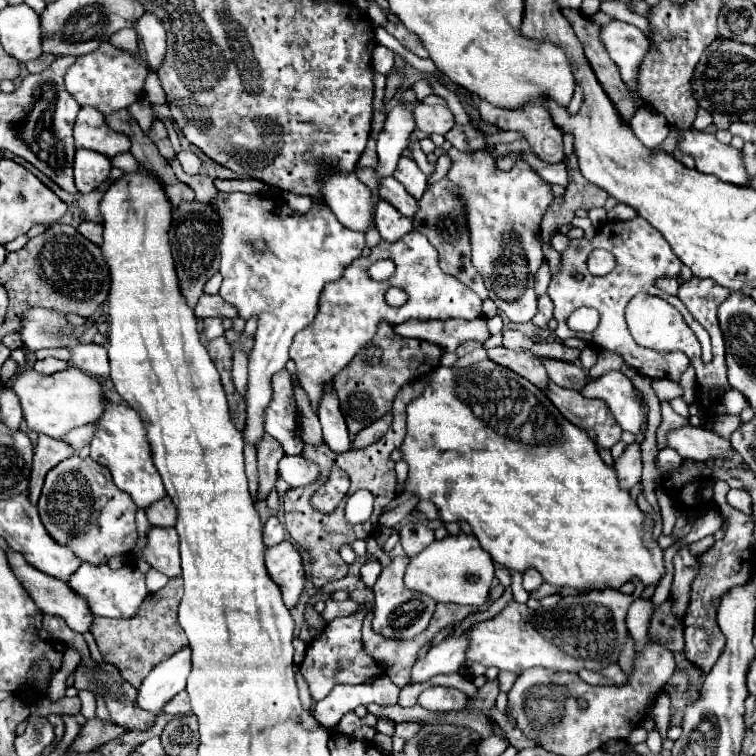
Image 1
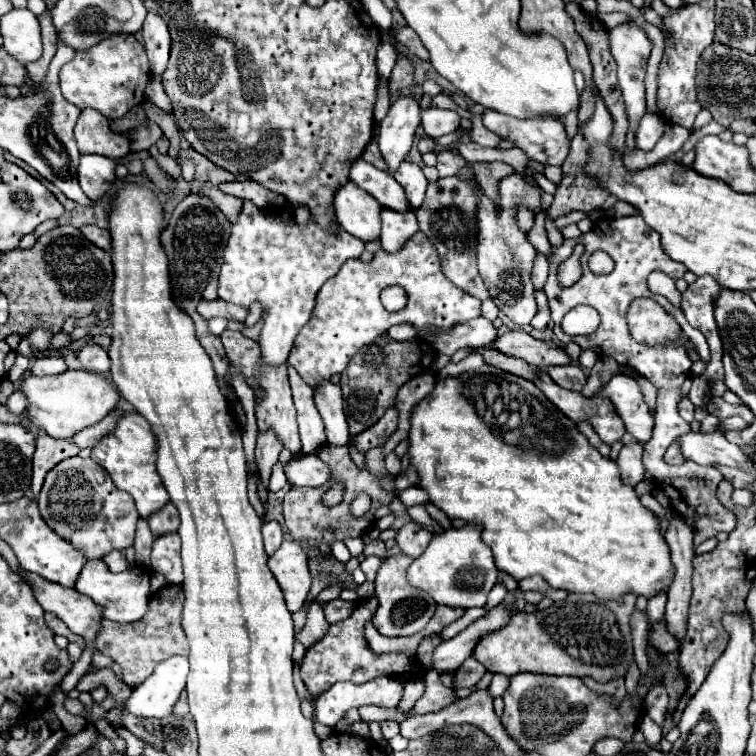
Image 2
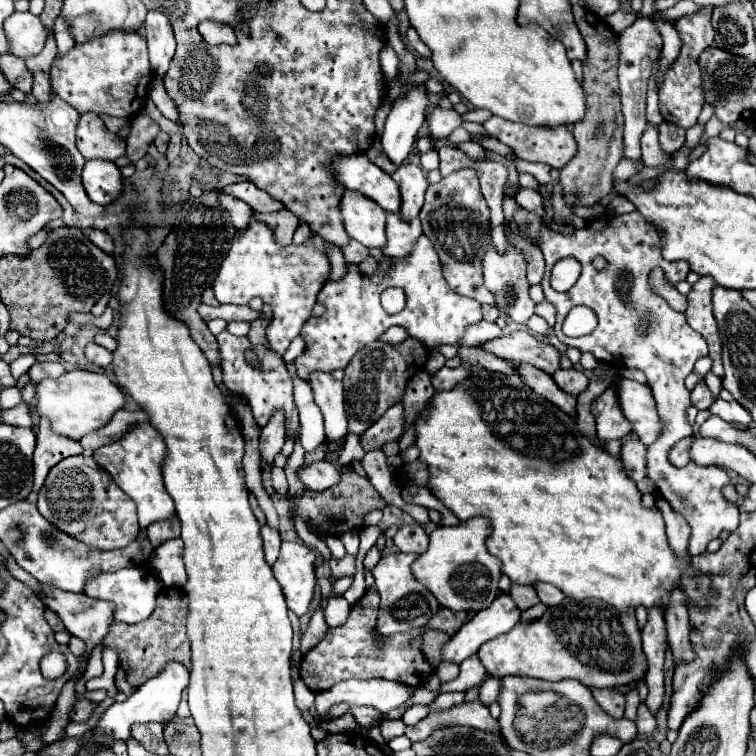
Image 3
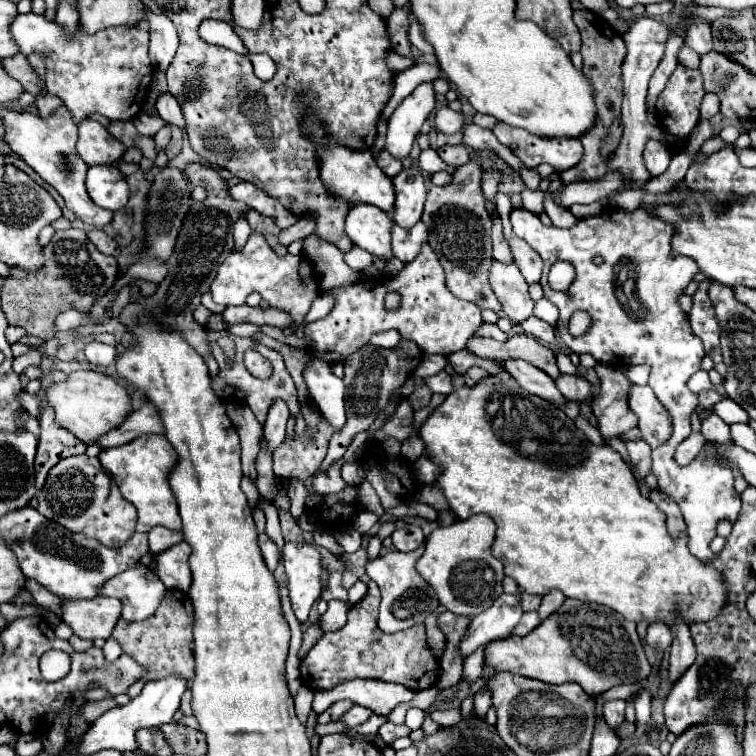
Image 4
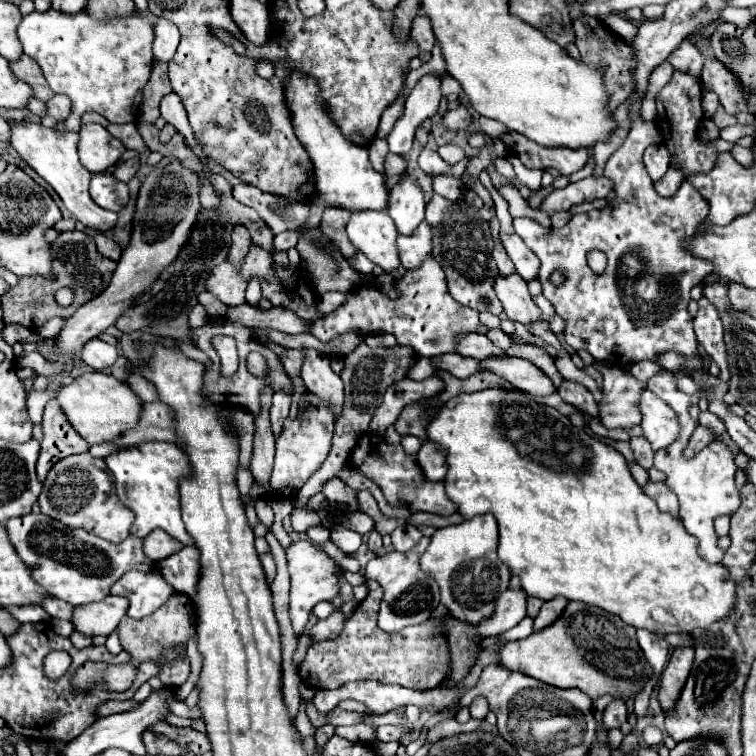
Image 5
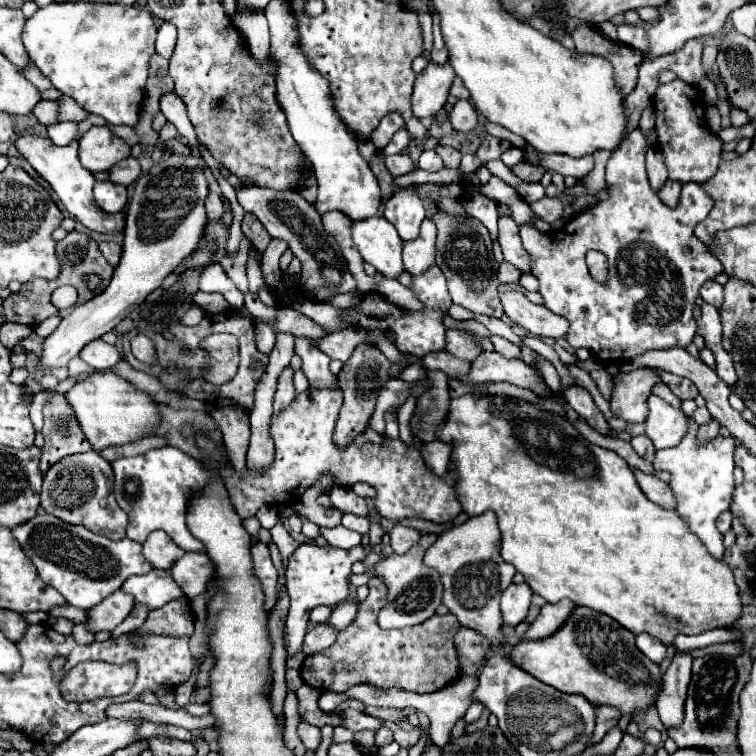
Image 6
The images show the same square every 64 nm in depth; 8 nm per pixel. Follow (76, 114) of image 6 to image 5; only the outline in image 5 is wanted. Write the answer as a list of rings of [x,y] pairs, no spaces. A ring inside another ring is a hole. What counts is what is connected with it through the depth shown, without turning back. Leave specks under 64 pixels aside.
[[[48,100],[48,112],[42,118],[42,124],[52,128],[56,122],[64,122],[72,110],[72,102],[70,100]]]

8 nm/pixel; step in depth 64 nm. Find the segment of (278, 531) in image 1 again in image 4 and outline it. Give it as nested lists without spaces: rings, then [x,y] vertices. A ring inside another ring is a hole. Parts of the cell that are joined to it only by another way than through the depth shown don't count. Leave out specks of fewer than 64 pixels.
[[[260,534],[258,536],[258,546],[262,550],[262,556],[264,556],[264,562],[266,562],[268,570],[274,572],[276,564],[278,564],[278,548],[276,548],[276,544],[266,534]]]

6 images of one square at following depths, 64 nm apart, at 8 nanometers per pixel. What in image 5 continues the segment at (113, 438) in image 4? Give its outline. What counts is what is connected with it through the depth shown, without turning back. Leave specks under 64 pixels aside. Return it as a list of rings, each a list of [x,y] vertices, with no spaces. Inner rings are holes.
[[[158,400],[152,404],[144,404],[138,426],[122,434],[122,438],[116,438],[114,444],[140,444],[148,440],[178,444],[176,430],[174,430],[174,412],[166,402]]]

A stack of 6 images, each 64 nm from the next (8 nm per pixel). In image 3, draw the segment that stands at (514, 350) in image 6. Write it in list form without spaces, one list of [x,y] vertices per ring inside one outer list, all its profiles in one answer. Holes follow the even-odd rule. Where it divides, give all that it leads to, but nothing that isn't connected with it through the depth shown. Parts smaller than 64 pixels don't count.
[[[480,320],[478,324],[470,326],[470,330],[466,330],[466,338],[462,340],[462,344],[464,346],[478,346],[478,342],[486,342],[486,340],[500,338],[500,336],[502,336],[502,330],[498,328],[498,324]]]

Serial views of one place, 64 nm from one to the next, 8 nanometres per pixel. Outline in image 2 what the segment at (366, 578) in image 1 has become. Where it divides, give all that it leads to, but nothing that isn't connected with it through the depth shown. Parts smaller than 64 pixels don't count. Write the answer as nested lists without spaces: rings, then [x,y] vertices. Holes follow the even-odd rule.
[[[366,556],[366,560],[364,560],[360,566],[362,566],[366,578],[368,578],[368,580],[374,580],[374,574],[378,572],[378,566],[380,566],[380,564],[382,564],[382,560],[380,560],[378,556]]]

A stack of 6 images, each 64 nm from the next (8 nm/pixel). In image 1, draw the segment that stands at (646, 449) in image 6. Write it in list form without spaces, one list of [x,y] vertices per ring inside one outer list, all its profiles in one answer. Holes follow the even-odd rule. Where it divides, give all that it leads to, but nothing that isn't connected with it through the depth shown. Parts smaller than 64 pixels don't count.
[[[628,444],[620,458],[616,458],[614,468],[618,472],[620,486],[630,490],[634,484],[640,482],[642,474],[642,456],[640,456],[640,444]]]

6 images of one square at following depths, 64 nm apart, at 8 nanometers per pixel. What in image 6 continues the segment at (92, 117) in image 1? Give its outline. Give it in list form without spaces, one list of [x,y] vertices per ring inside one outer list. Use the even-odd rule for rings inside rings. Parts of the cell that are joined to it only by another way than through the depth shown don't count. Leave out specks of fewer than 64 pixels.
[[[94,126],[80,138],[80,162],[90,172],[108,172],[116,162],[130,156],[130,146],[118,138],[108,126]]]

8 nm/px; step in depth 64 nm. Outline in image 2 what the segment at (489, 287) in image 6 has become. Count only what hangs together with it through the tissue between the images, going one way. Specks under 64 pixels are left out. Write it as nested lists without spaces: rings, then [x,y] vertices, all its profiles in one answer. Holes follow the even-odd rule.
[[[458,176],[450,178],[440,178],[434,184],[436,196],[428,196],[424,204],[418,208],[416,218],[420,224],[420,230],[428,236],[428,240],[438,248],[438,256],[442,262],[442,272],[444,276],[454,282],[460,290],[476,296],[478,300],[488,300],[490,294],[478,274],[476,268],[476,244],[478,244],[478,194],[476,194],[476,184],[474,182],[464,182]]]

